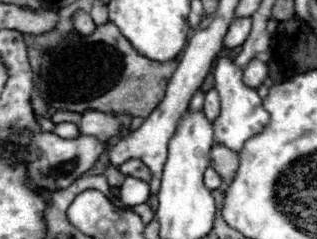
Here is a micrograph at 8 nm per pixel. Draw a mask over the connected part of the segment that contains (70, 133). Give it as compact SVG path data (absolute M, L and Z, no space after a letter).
M63 122L63 124L57 124L55 134L63 136L63 138L77 138L81 132L79 132L79 126L77 124L71 124L71 122Z

